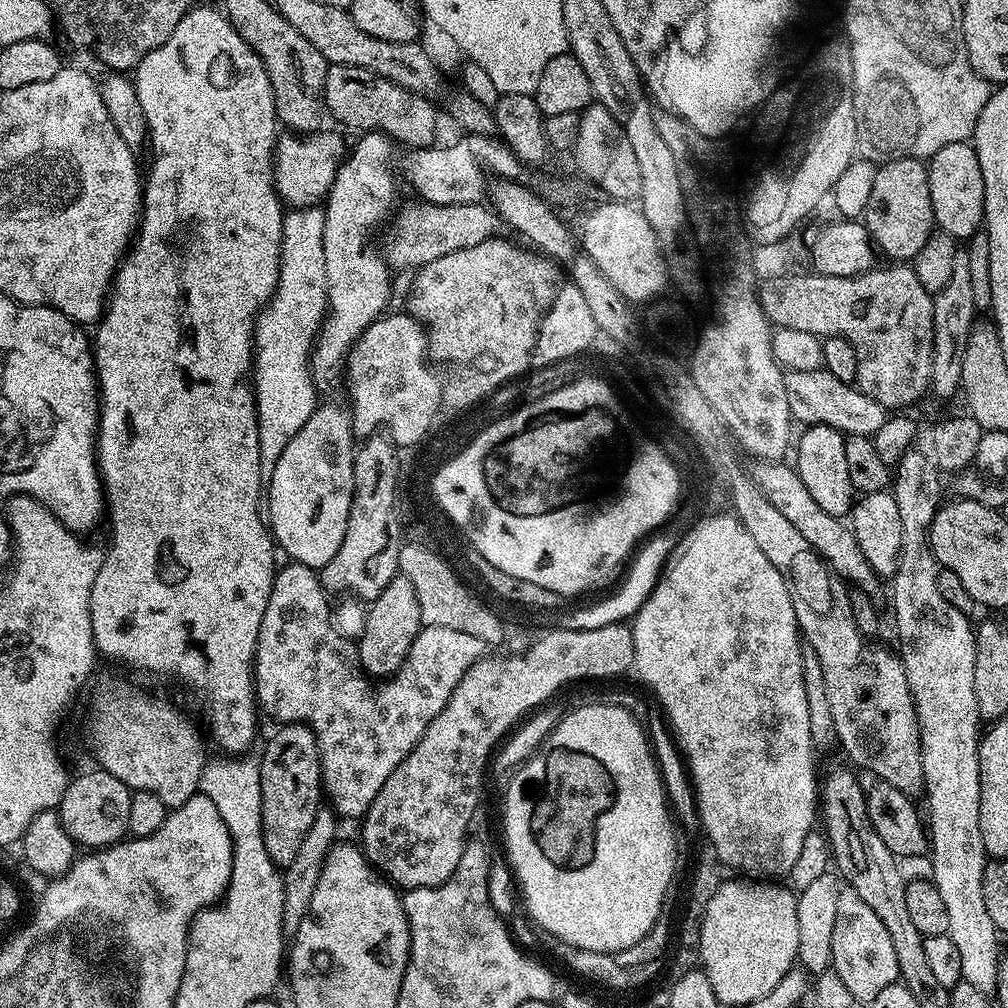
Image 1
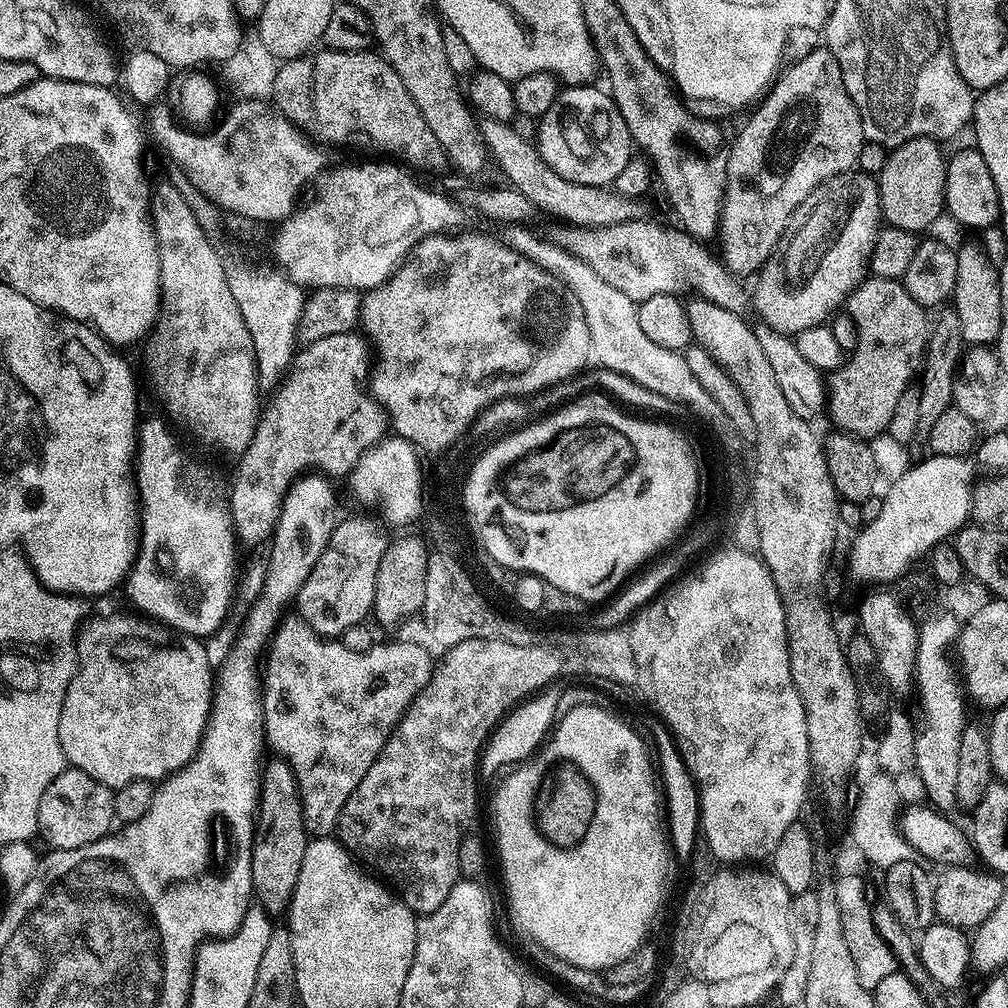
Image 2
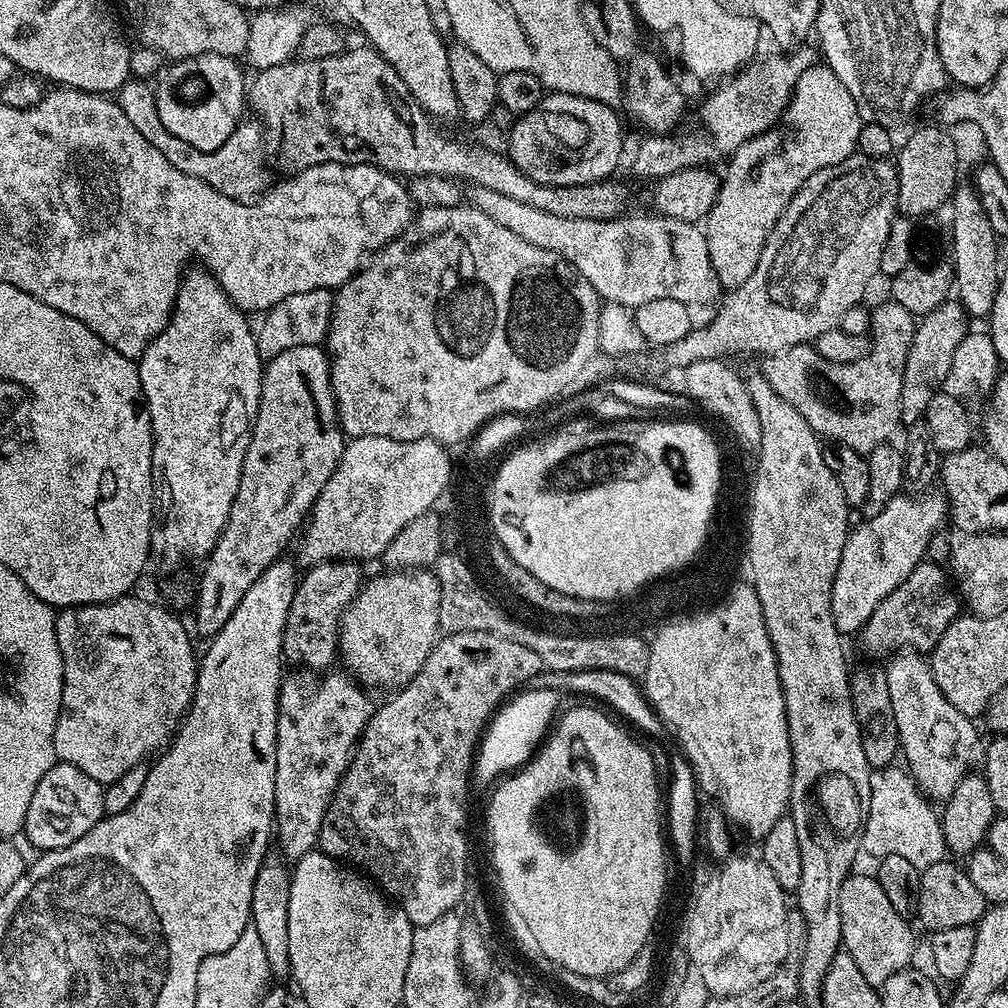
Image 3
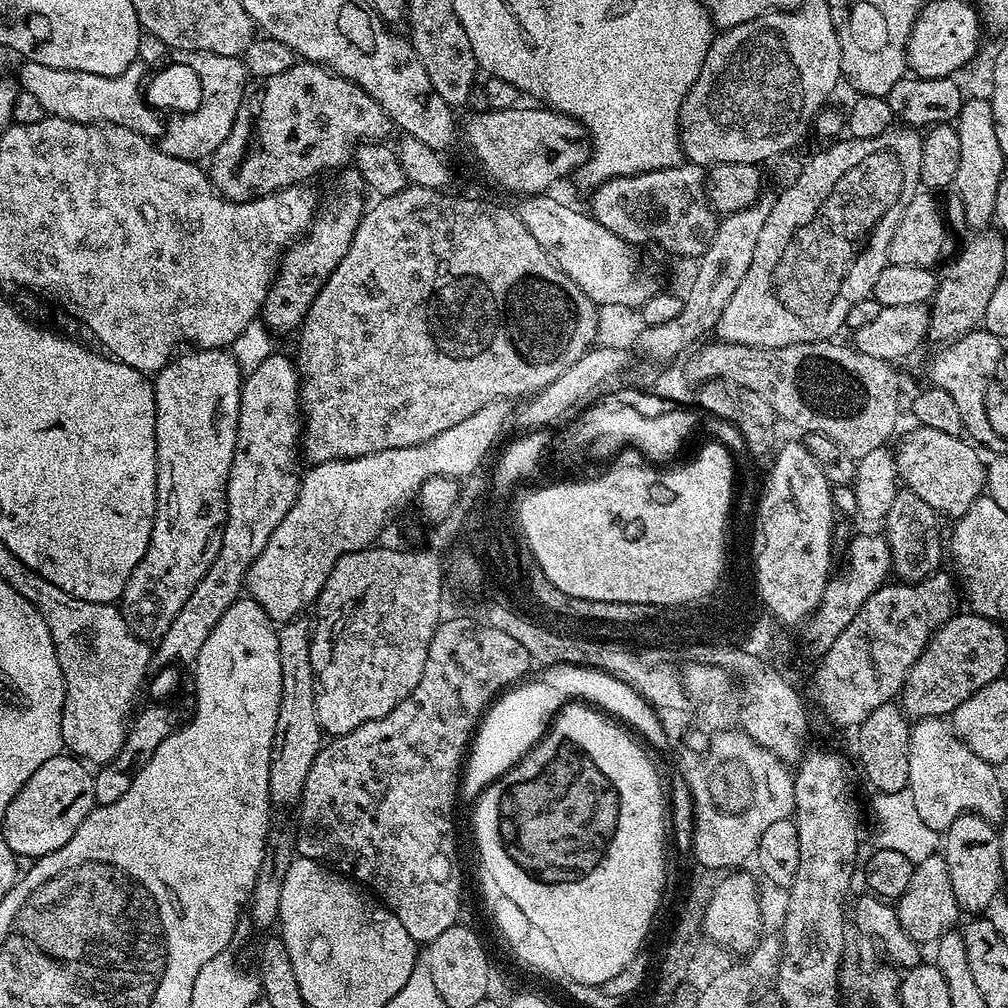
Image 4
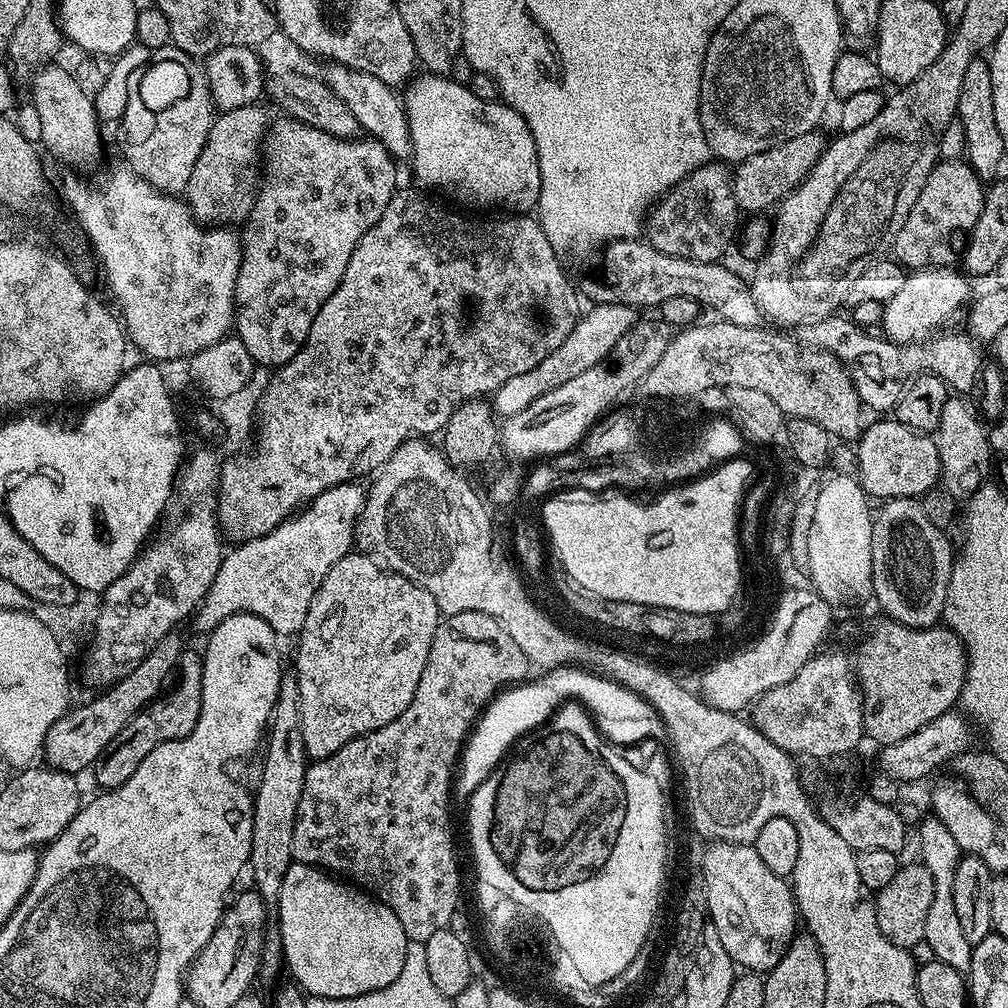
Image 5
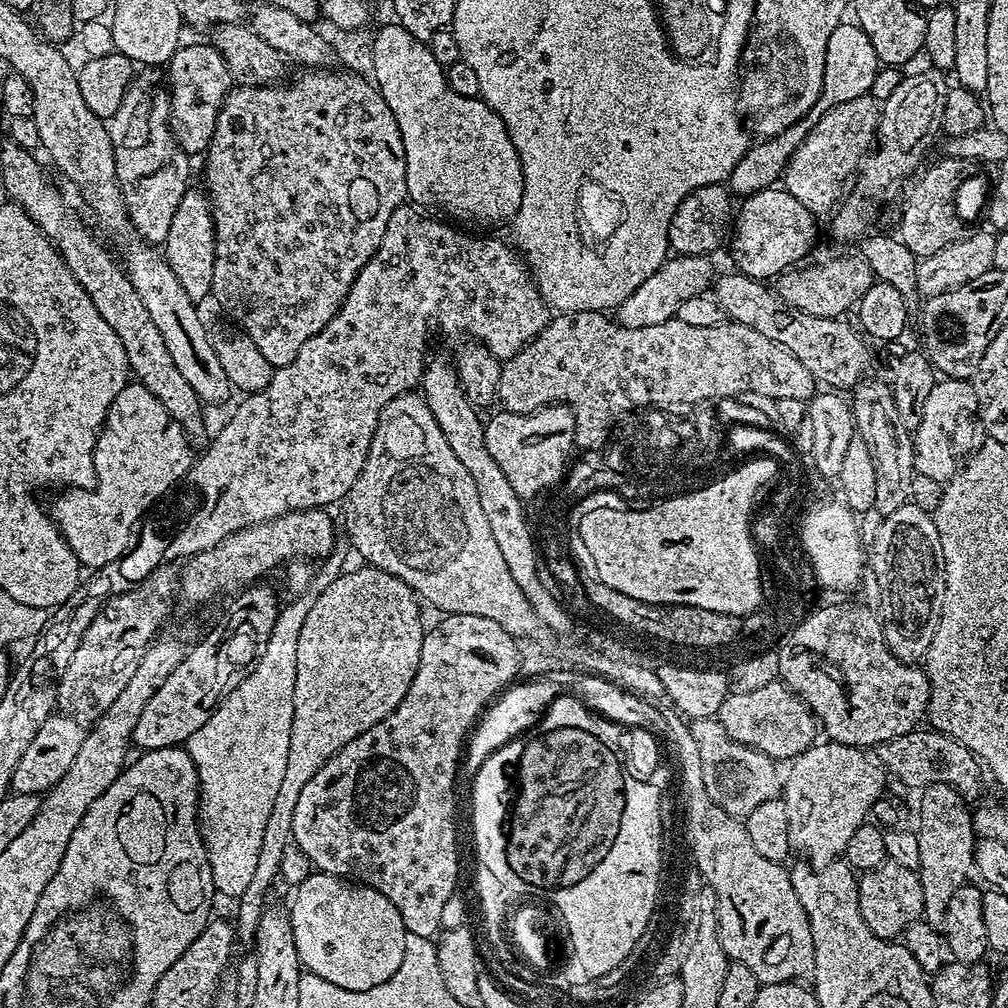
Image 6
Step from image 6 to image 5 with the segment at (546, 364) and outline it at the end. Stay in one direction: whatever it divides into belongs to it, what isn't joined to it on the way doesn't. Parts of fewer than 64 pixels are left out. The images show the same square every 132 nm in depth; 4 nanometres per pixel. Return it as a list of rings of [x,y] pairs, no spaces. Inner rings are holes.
[[[719,318],[713,321],[713,324],[697,322],[675,333],[666,354],[658,358],[658,366],[654,366],[654,370],[650,370],[647,379],[642,382],[647,395],[701,397],[702,392],[708,392],[711,388],[762,390],[768,397],[774,398],[774,402],[778,402],[785,416],[810,418],[810,422],[818,422],[818,426],[822,426],[837,441],[852,442],[860,436],[866,409],[850,374],[836,355],[823,352],[821,348],[814,348],[799,339],[791,340],[780,332],[767,332],[764,326],[734,326],[728,320]]]

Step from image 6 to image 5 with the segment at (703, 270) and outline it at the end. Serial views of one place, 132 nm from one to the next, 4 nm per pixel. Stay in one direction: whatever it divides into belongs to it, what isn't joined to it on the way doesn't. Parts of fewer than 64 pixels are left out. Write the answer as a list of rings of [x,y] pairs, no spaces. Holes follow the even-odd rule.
[[[592,304],[589,309],[576,321],[574,330],[570,330],[566,342],[562,342],[562,346],[558,346],[554,354],[546,354],[546,358],[542,358],[542,362],[538,362],[534,370],[506,378],[506,382],[496,388],[490,403],[497,417],[507,418],[518,414],[518,410],[526,410],[530,402],[542,398],[542,394],[554,390],[554,386],[562,386],[562,382],[578,378],[578,374],[583,374],[585,370],[590,370],[590,366],[605,360],[610,350],[614,350],[618,338],[622,338],[622,334],[635,328],[638,323],[637,309],[628,308],[624,304]]]

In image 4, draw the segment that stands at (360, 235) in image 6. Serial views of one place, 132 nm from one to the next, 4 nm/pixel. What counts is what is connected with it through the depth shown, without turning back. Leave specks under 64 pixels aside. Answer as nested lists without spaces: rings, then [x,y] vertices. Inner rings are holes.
[[[344,170],[339,173],[340,181],[332,188],[328,201],[323,201],[317,211],[310,231],[295,241],[279,257],[278,267],[268,286],[268,296],[264,299],[262,321],[272,334],[278,332],[295,333],[303,324],[318,290],[330,278],[330,274],[342,262],[346,250],[350,250],[350,242],[354,238],[354,230],[358,230],[360,218],[366,211],[366,203],[360,197],[362,181],[360,173],[355,170]]]

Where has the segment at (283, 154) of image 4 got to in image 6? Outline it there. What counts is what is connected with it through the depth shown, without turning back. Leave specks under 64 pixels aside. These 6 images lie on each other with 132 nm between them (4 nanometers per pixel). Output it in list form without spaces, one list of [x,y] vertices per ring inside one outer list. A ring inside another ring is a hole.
[[[196,186],[189,187],[188,192],[182,194],[182,202],[178,202],[178,210],[174,210],[174,218],[170,221],[170,234],[163,242],[162,251],[168,259],[170,270],[178,276],[178,282],[182,282],[186,294],[192,300],[203,302],[204,299],[206,301],[209,299],[212,291],[216,231],[208,193],[197,188]]]

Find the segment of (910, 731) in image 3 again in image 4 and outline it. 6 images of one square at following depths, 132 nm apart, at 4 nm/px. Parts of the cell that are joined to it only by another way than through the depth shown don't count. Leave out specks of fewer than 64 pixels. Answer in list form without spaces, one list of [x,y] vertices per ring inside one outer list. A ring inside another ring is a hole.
[[[920,718],[911,725],[909,734],[909,780],[908,789],[914,796],[915,809],[922,821],[939,834],[947,833],[949,826],[960,816],[972,812],[986,818],[990,823],[999,825],[1004,816],[1004,788],[1000,785],[997,769],[990,762],[978,758],[940,718]]]

